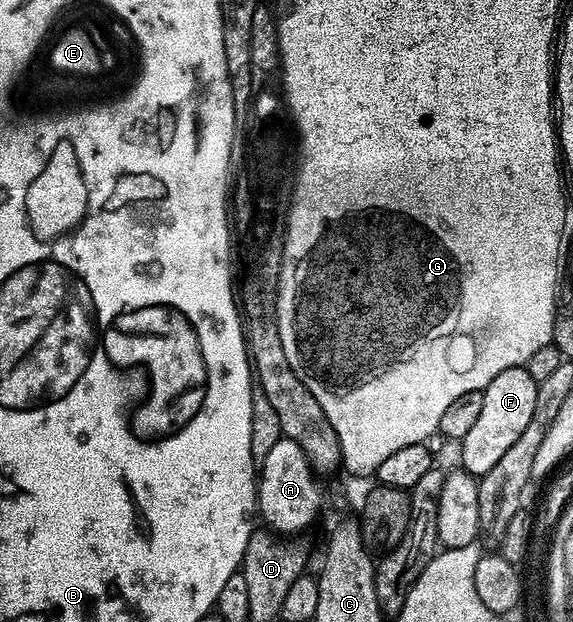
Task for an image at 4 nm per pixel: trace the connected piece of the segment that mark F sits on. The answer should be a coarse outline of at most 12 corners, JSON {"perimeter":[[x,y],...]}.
{"perimeter":[[502,369],[459,440],[463,470],[490,473],[534,417],[537,381]]}

